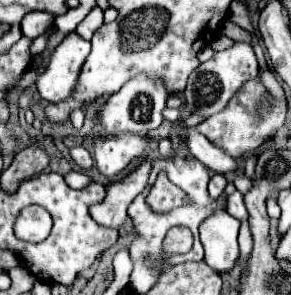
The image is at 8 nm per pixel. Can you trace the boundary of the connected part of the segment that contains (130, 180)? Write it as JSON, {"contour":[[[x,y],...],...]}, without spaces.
{"contour":[[[144,160],[130,176],[126,176],[120,182],[108,184],[106,198],[100,204],[90,206],[90,216],[100,226],[118,230],[128,218],[126,210],[130,202],[144,190],[148,182],[148,174],[150,174],[150,160]]]}

